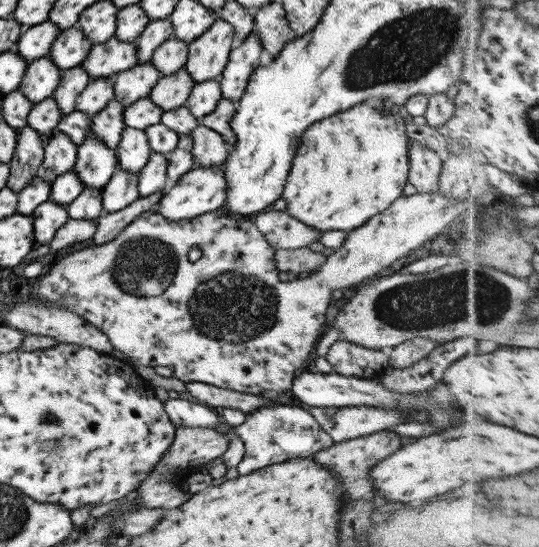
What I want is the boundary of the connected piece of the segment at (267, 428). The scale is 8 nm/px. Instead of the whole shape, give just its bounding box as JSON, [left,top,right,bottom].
[217,400,334,475]

